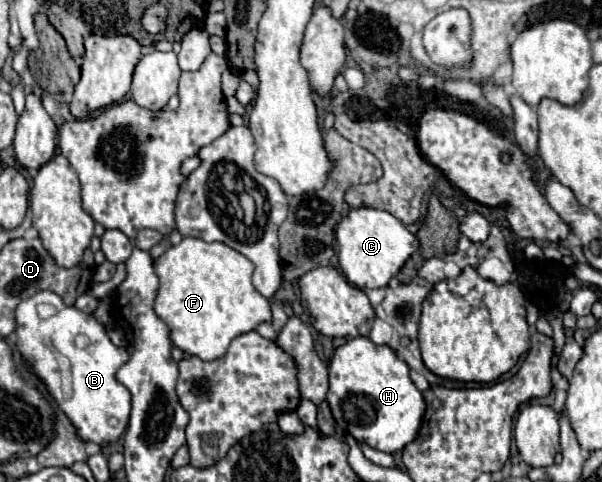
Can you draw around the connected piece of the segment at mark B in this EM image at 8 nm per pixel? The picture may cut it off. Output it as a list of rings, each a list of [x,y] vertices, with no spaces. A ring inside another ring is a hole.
[[[40,291],[16,307],[16,335],[22,357],[70,417],[78,437],[98,445],[116,443],[128,427],[130,417],[132,395],[116,381],[116,369],[128,361],[128,353],[110,341],[104,325],[94,315],[64,305],[56,293]],[[44,307],[50,307],[50,313],[42,313]]]

